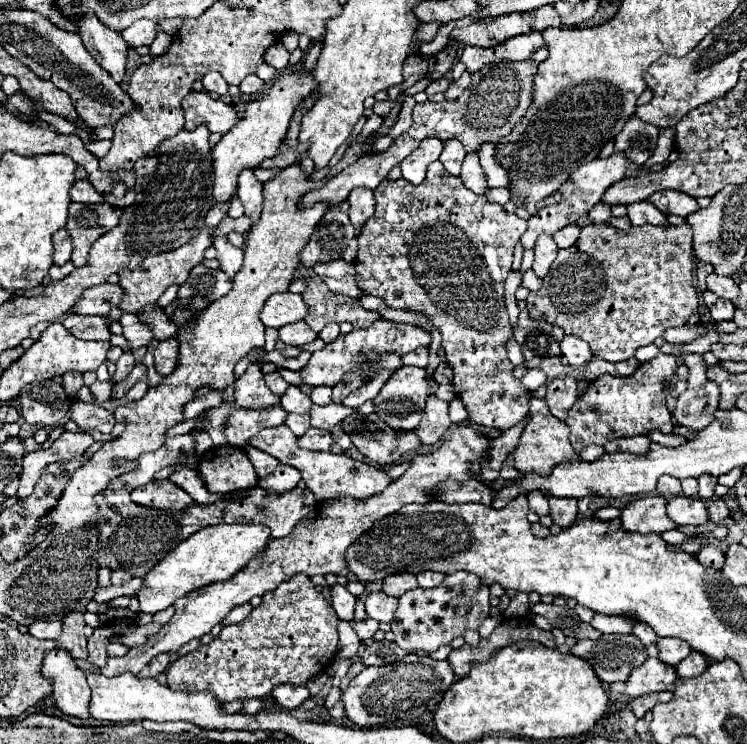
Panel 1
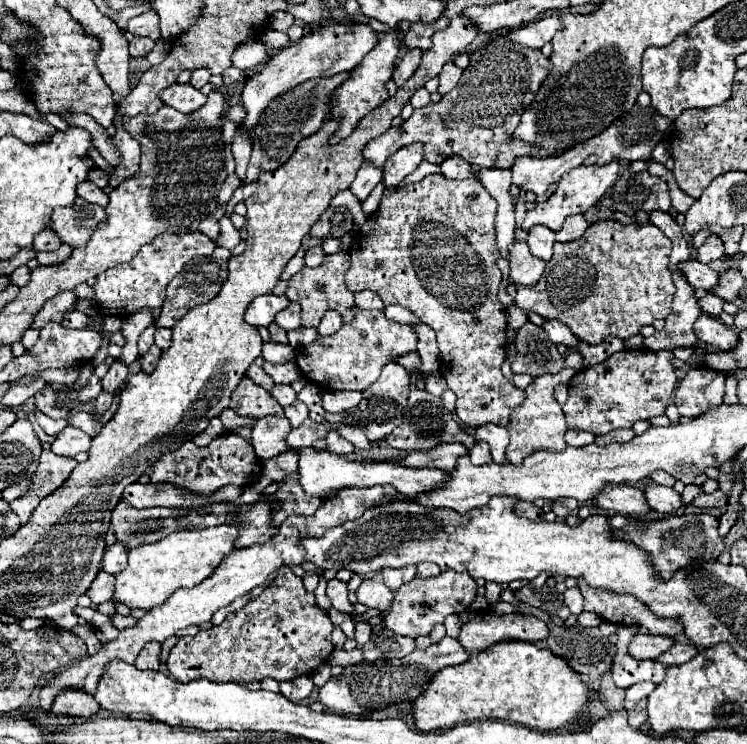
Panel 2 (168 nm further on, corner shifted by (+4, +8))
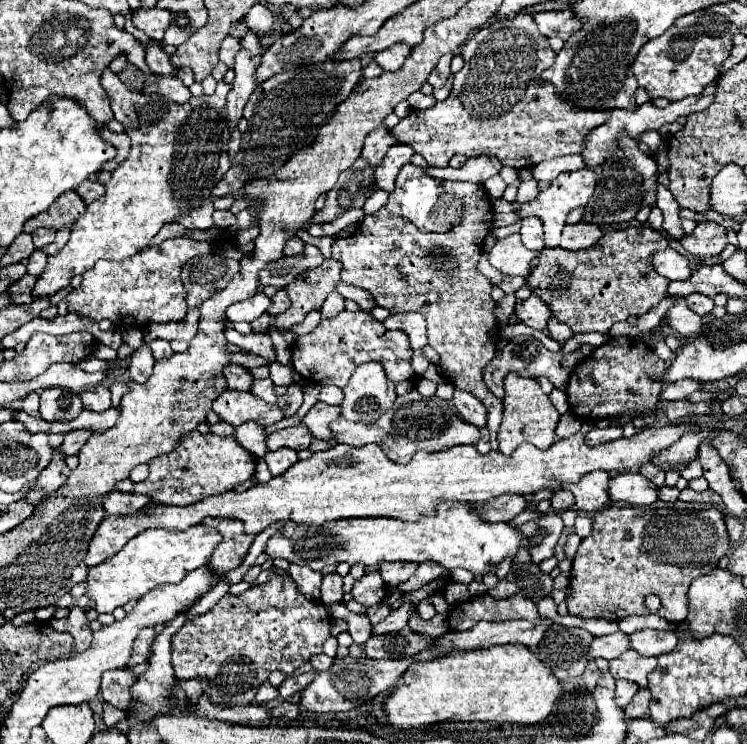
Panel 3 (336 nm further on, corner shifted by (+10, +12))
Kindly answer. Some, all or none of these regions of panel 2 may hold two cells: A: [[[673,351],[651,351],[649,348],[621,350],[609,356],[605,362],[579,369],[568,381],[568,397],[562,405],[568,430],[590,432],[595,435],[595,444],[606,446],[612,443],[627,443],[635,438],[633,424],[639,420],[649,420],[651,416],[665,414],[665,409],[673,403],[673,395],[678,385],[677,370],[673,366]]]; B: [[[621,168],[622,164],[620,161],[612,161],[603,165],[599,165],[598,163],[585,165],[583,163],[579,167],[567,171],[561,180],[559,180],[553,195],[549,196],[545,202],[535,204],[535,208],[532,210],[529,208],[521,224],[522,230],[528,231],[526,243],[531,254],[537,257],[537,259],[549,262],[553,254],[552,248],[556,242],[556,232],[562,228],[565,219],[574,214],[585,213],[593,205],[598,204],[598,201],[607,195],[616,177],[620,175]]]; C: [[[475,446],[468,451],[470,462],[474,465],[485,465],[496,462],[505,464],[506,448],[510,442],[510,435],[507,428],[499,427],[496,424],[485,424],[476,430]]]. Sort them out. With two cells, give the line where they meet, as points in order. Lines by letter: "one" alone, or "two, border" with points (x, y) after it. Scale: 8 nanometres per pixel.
A: two, border (631, 428), (612, 429), (595, 437)
B: two, border (528, 231), (535, 224), (541, 224), (555, 232)
C: two, border (477, 441), (482, 439), (486, 443), (492, 460)

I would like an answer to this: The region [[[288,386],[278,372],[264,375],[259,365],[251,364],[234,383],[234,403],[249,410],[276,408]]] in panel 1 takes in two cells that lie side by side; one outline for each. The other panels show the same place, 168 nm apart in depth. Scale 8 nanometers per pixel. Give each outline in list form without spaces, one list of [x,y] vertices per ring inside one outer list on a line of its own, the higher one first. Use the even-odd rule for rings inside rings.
[[[251,364],[234,383],[235,405],[238,408],[262,410],[280,406],[280,397],[272,394],[264,384],[264,373],[257,364]]]
[[[276,371],[264,375],[264,384],[267,385],[267,388],[269,388],[272,394],[275,394],[275,396],[278,397],[283,396],[285,390],[287,390],[287,387],[289,386]]]

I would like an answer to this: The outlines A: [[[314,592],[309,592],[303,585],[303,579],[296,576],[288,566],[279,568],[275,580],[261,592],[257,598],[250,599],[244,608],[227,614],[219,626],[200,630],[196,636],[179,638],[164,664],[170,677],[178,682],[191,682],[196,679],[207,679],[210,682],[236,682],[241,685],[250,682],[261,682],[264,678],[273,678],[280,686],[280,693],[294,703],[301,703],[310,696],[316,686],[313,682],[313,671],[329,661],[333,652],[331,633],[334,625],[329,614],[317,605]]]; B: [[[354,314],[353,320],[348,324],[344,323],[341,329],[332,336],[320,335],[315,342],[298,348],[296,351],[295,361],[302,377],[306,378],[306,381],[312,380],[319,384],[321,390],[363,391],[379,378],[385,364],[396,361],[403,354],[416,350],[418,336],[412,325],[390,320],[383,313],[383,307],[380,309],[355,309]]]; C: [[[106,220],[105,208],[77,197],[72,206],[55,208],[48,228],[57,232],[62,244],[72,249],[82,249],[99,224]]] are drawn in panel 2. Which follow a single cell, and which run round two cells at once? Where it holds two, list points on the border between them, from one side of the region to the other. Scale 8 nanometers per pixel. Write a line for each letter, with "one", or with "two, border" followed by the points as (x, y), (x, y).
A: two, border (310, 675), (303, 673), (292, 679), (278, 682)
B: one
C: one

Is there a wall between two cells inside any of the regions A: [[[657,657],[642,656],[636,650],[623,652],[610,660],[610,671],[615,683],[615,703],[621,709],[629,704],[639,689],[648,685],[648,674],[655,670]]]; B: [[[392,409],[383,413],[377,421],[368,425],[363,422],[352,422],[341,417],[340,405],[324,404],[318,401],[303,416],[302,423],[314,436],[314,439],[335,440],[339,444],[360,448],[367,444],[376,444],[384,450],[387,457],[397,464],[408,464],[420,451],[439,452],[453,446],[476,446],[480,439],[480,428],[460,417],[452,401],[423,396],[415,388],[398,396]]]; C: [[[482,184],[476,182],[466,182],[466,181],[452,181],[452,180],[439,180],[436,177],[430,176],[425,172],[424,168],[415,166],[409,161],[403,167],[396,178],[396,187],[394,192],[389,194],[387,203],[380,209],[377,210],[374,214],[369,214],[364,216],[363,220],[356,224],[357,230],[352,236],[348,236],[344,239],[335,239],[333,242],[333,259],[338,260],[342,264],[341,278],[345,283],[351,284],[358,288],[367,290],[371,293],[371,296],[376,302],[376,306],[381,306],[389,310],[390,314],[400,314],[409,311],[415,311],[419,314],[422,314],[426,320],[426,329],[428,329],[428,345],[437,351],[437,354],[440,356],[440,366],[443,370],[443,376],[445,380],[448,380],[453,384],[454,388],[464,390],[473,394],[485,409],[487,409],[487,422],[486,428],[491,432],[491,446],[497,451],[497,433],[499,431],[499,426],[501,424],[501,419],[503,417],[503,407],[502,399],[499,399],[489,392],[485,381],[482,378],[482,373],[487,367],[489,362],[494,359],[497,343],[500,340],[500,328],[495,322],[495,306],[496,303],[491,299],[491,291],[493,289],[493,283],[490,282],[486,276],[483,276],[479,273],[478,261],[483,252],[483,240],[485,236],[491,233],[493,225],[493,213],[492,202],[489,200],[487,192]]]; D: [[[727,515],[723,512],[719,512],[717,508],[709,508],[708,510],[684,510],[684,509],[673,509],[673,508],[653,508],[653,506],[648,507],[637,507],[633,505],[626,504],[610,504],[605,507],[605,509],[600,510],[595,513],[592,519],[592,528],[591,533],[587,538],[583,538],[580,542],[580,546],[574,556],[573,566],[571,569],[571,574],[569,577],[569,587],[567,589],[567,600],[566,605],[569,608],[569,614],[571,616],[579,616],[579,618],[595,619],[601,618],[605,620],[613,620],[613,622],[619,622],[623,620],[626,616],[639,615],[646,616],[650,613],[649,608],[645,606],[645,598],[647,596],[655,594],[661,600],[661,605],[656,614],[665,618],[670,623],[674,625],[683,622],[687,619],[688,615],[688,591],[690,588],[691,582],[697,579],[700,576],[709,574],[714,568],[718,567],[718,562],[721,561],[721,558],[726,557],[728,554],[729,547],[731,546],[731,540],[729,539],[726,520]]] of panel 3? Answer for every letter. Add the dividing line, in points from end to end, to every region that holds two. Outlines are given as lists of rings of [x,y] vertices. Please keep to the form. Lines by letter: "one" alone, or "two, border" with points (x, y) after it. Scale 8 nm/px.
A: two, border (616, 679), (628, 679), (640, 688)
B: two, border (340, 417), (334, 419), (328, 425), (332, 438)
C: one
D: one

